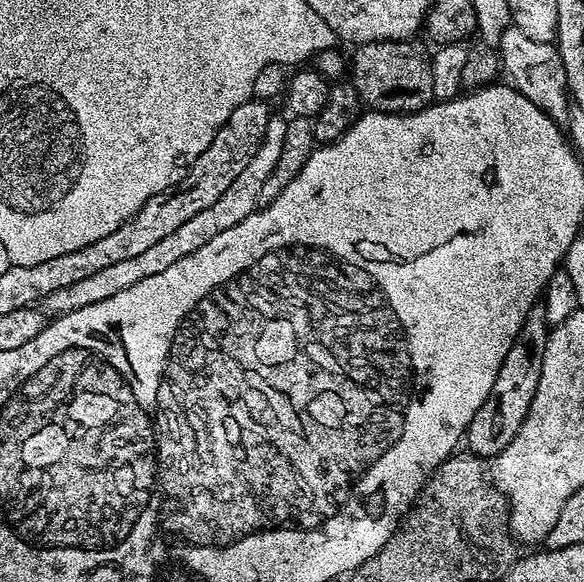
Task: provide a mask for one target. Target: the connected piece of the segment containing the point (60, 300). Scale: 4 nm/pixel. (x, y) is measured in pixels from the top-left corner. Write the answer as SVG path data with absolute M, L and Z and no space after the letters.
M273 116L265 128L265 136L253 152L253 160L241 168L233 184L221 192L221 196L214 204L209 204L205 212L197 212L190 220L185 220L181 228L176 228L174 232L169 232L165 240L157 240L146 252L141 252L141 256L132 256L130 260L120 260L117 264L112 264L109 268L104 268L101 272L94 273L93 276L86 277L85 280L77 280L77 284L69 284L69 288L60 288L58 292L53 292L45 300L45 310L48 315L58 316L68 314L77 308L85 308L89 304L97 304L97 300L109 300L109 296L117 296L117 292L125 292L125 288L133 288L137 280L145 280L149 276L157 276L157 272L165 272L169 264L177 264L177 260L185 260L189 252L197 252L204 244L209 244L213 236L221 236L225 228L233 228L233 224L241 224L241 220L248 218L250 214L256 213L260 205L259 197L263 194L263 189L267 186L267 181L271 178L271 173L279 166L279 161L283 158L283 149L287 146L287 122L286 117L279 118Z

